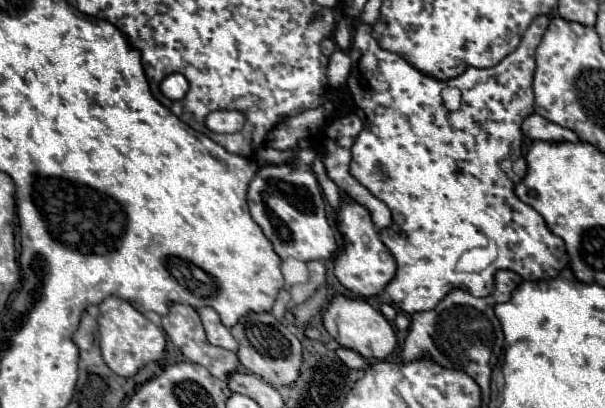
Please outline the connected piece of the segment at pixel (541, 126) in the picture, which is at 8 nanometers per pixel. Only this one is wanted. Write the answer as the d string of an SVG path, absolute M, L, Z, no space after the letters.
M531 114L523 122L523 134L529 140L543 140L543 142L579 142L579 136L565 126L553 124L539 114Z

